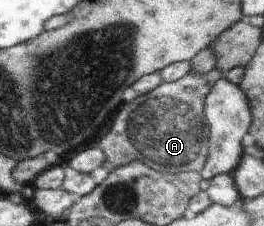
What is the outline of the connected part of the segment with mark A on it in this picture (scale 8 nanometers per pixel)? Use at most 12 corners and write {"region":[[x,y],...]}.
{"region":[[206,75],[122,106],[98,144],[108,162],[200,172]]}

